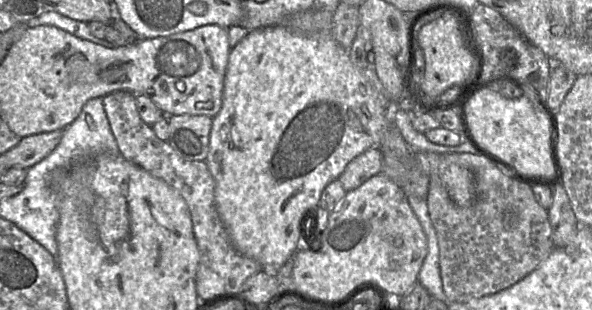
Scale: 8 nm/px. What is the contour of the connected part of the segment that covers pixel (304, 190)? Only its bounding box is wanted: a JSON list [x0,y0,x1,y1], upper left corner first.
[205,26,391,272]

